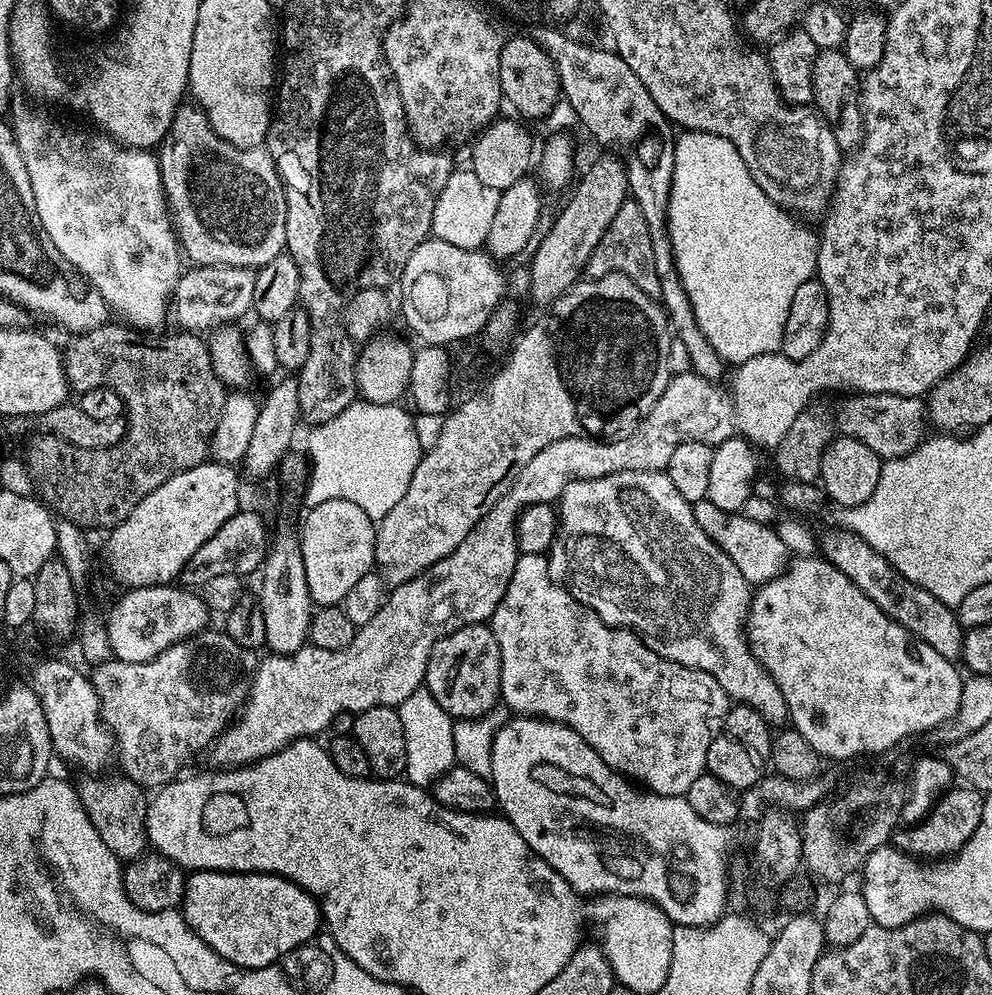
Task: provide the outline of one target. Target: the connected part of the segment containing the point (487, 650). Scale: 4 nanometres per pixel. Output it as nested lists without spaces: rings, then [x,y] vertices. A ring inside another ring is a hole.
[[[487,623],[471,624],[454,630],[430,650],[424,684],[434,694],[438,706],[461,720],[475,720],[497,707],[500,700],[502,654]]]

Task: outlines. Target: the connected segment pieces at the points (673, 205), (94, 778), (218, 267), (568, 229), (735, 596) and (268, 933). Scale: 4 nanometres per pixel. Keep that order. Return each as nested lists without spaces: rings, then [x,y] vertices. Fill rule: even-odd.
[[[680,134],[675,137],[675,141],[673,186],[670,190],[666,231],[668,241],[672,243],[672,253],[680,281],[692,303],[692,313],[698,322],[700,332],[706,334],[710,346],[714,346],[717,354],[732,366],[742,365],[750,358],[758,358],[758,354],[780,352],[782,334],[786,330],[786,314],[790,314],[790,302],[794,299],[794,293],[798,291],[798,286],[802,286],[802,282],[816,276],[817,233],[813,229],[811,232],[810,229],[803,228],[796,221],[799,219],[793,213],[784,211],[780,205],[774,203],[764,193],[762,186],[758,186],[750,174],[746,162],[742,160],[742,154],[736,149],[734,142],[727,140],[724,136],[709,136],[707,134]]]
[[[96,774],[85,775],[83,779],[81,784],[75,785],[75,789],[90,822],[94,822],[94,830],[102,834],[102,842],[106,842],[109,850],[122,862],[145,855],[148,844],[146,814],[150,803],[145,789],[120,774],[113,780],[100,780],[104,778]]]
[[[201,264],[189,269],[181,275],[170,297],[170,320],[177,324],[177,329],[212,330],[227,322],[236,322],[239,316],[249,315],[257,269],[221,264]]]
[[[600,156],[581,176],[579,173],[574,187],[567,193],[569,196],[564,209],[557,214],[552,229],[545,236],[543,233],[539,237],[537,253],[531,258],[528,292],[534,303],[551,305],[552,301],[569,292],[572,285],[585,275],[587,260],[595,246],[601,241],[618,208],[629,199],[628,172],[625,165],[621,157],[619,160],[616,156]]]
[[[626,470],[618,474],[606,474],[602,478],[590,478],[589,480],[575,480],[566,486],[566,490],[558,501],[558,527],[555,532],[550,551],[547,553],[548,574],[553,580],[565,585],[576,599],[580,600],[588,608],[593,608],[602,622],[612,625],[613,628],[631,628],[650,650],[657,652],[659,656],[666,657],[670,662],[678,662],[687,668],[697,668],[706,674],[710,674],[722,686],[722,690],[728,695],[729,701],[736,704],[744,704],[753,708],[770,726],[784,726],[789,723],[786,698],[782,698],[782,690],[778,690],[778,682],[758,662],[758,658],[750,650],[746,625],[748,623],[748,607],[752,604],[753,589],[749,582],[742,576],[742,570],[730,560],[706,534],[705,530],[695,521],[693,505],[689,504],[682,494],[670,482],[667,471],[647,472],[646,470]]]
[[[193,871],[184,882],[184,899],[182,901],[182,911],[184,920],[190,926],[190,930],[194,934],[198,934],[198,938],[202,938],[202,942],[206,942],[206,946],[210,946],[210,950],[214,950],[222,958],[226,958],[232,964],[238,965],[240,968],[271,968],[277,962],[280,962],[284,955],[294,950],[296,947],[307,945],[312,935],[322,928],[322,913],[320,905],[316,902],[316,897],[310,895],[306,890],[299,888],[294,882],[290,882],[281,876],[270,876],[266,872],[202,872]]]

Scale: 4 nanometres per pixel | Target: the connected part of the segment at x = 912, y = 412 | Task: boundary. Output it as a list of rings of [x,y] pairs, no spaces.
[[[862,392],[849,395],[849,400],[840,404],[840,409],[834,412],[834,424],[845,436],[852,436],[858,442],[870,446],[874,454],[880,456],[881,461],[893,460],[899,456],[910,454],[925,439],[926,432],[926,404],[918,396],[899,396],[898,394],[874,394],[873,392]]]

